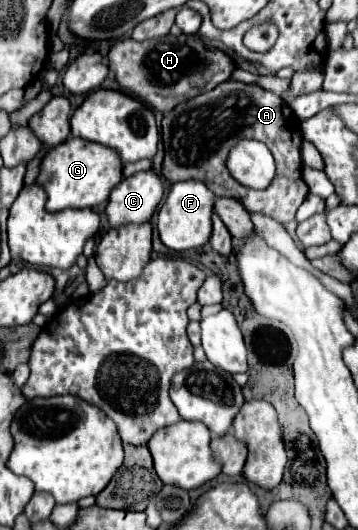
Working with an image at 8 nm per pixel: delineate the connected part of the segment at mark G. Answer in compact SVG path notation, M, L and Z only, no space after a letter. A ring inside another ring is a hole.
M68 137L58 147L50 149L40 163L36 183L46 191L46 211L58 213L64 209L86 209L104 203L110 191L122 181L122 163L116 151L86 139Z

